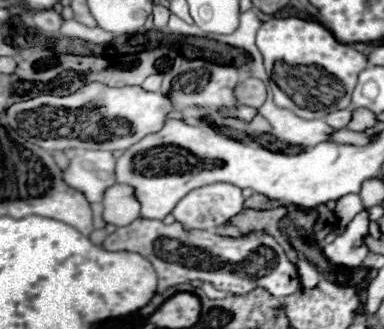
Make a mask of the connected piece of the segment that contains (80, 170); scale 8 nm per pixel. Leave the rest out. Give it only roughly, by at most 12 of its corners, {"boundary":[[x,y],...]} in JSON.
{"boundary":[[82,151],[62,179],[90,203],[116,183],[114,155]]}

